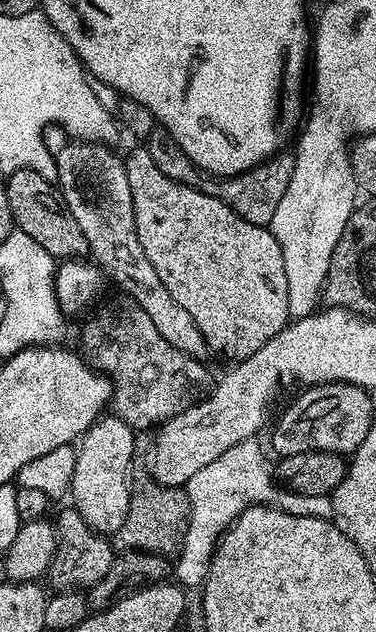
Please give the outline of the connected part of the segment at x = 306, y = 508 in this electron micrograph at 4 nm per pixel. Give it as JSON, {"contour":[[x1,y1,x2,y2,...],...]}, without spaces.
{"contour":[[250,440,235,444,233,448,227,448,223,456,219,456,217,460,211,460,207,468,199,468,199,472,185,483,183,489,190,511,185,523,184,538,175,558,178,578,176,581,182,587,189,588,193,582,193,569,197,566,197,558,208,559,215,545,213,498,249,498,245,500,260,500,272,506,274,510,282,510,291,516,330,517,332,503,328,497,324,500,313,500,313,496,296,494,275,484,274,475,270,467,269,470,265,467,265,458,255,443,256,441]]}

